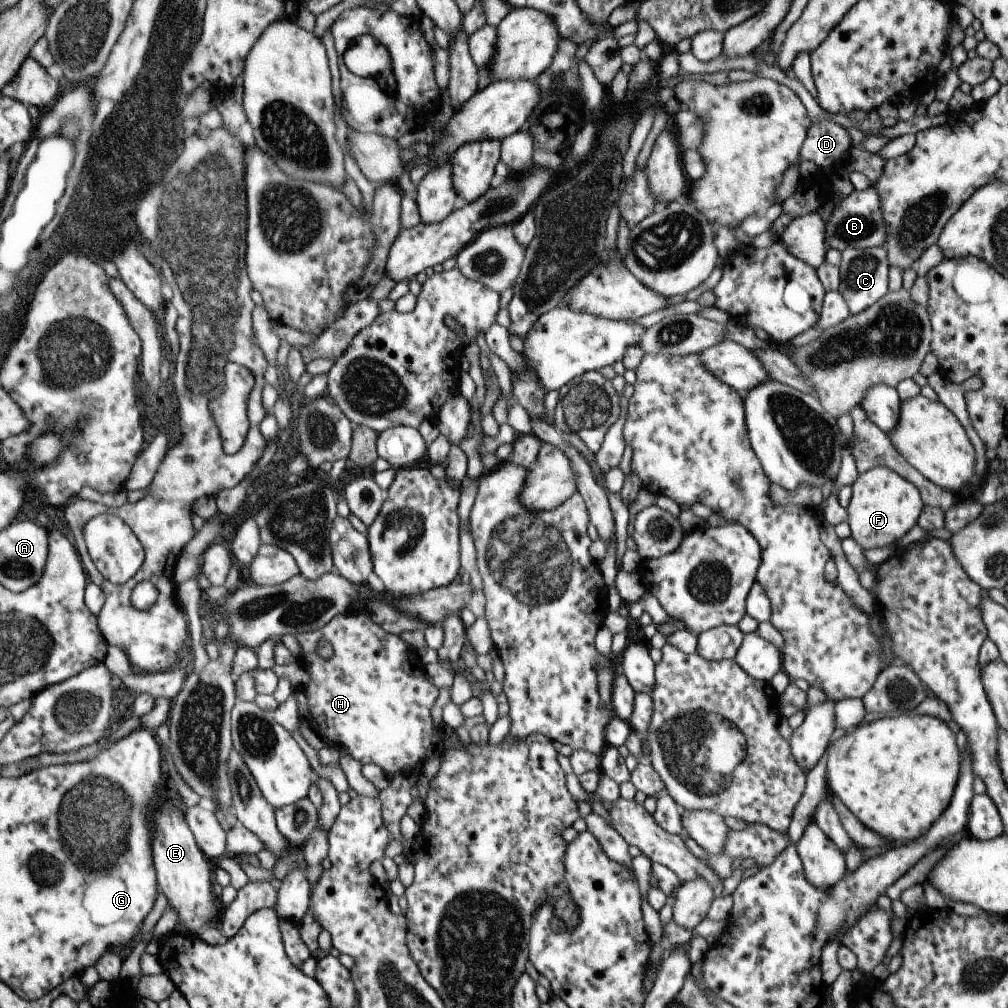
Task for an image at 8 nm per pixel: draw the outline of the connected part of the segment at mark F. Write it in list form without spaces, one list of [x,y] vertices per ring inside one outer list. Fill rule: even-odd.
[[[876,466],[858,474],[850,484],[851,497],[846,507],[846,522],[850,538],[862,550],[883,548],[897,542],[916,524],[922,503],[916,486],[884,466]]]

